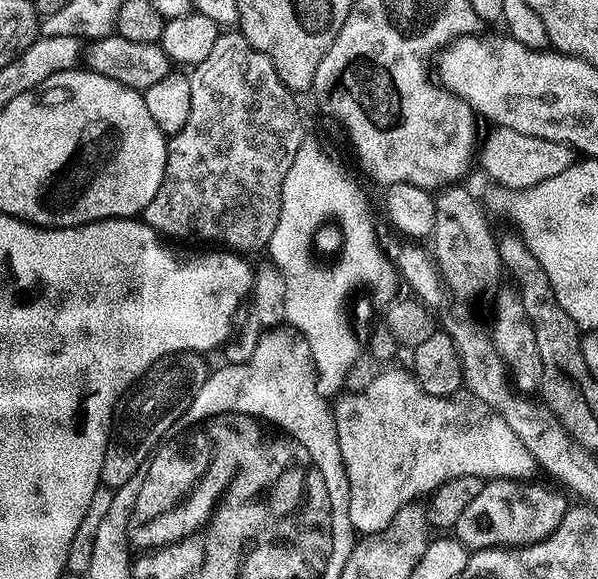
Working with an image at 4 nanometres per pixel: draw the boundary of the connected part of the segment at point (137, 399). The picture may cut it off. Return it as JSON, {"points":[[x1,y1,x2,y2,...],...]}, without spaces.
{"points":[[177,354,165,356,136,381,134,387,125,392,117,404,112,418,112,430,108,433,108,454,102,458,102,474,100,483,105,488,113,490,126,486,129,476,136,472,137,464,143,464,152,449,164,439,164,433,170,430,172,423,182,415,194,402,198,390,206,382,210,371,209,365,204,365,205,357,200,354]]}

